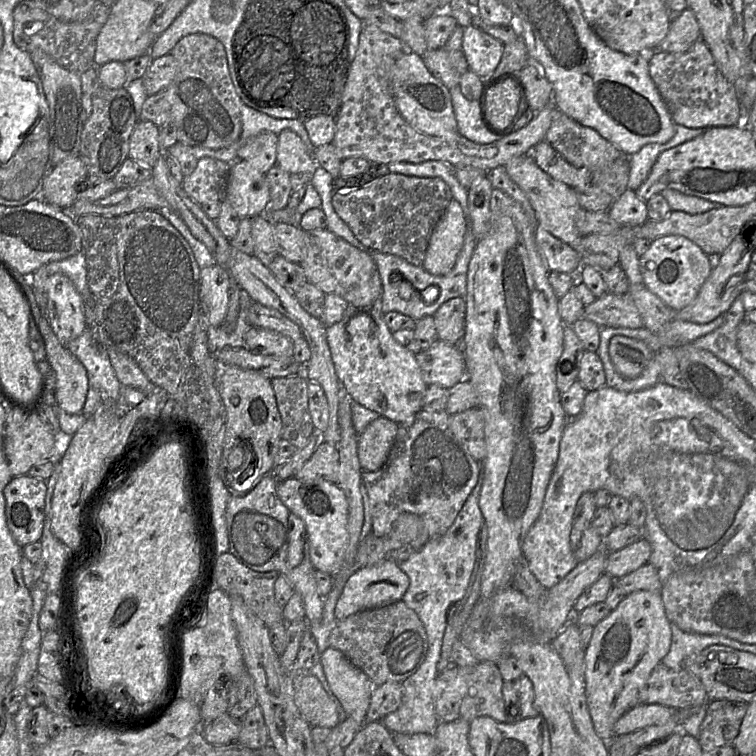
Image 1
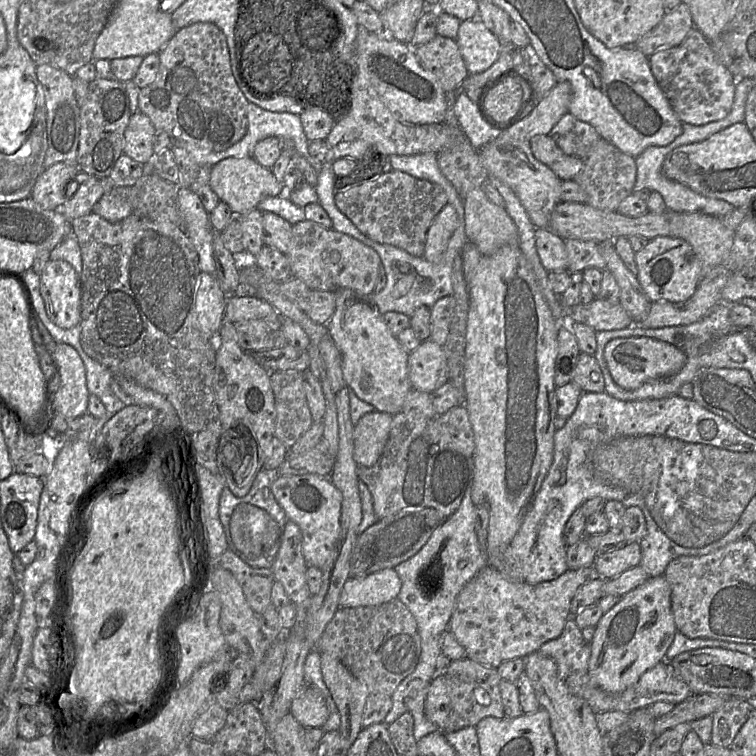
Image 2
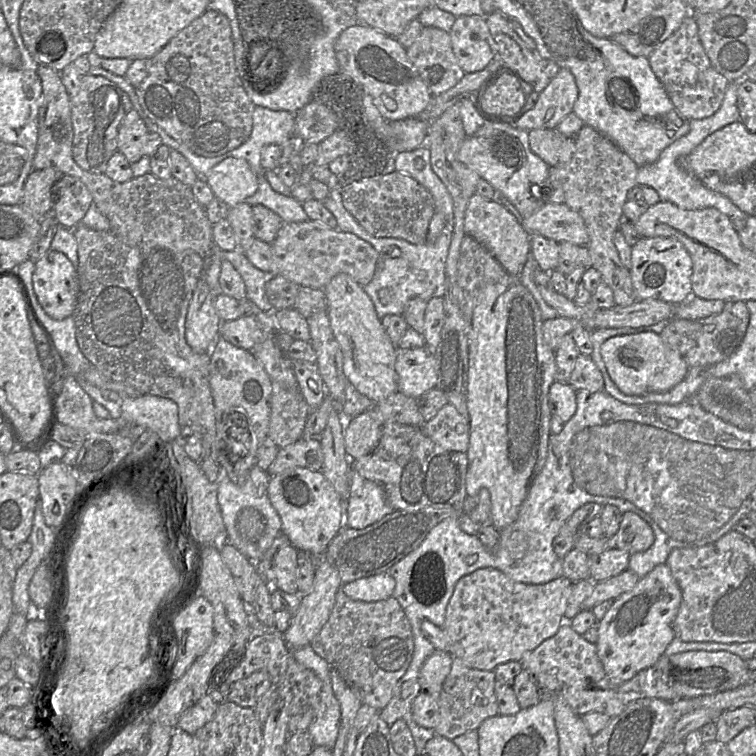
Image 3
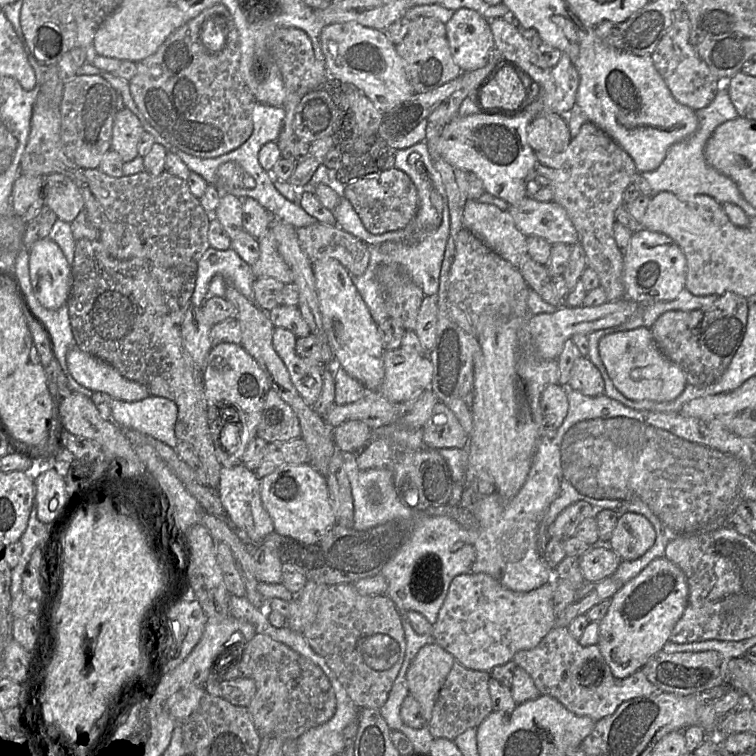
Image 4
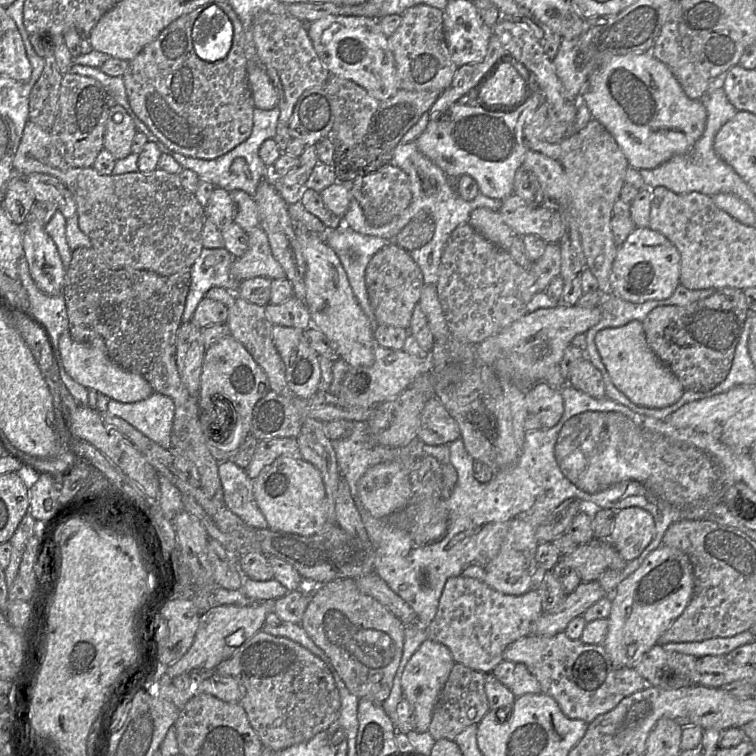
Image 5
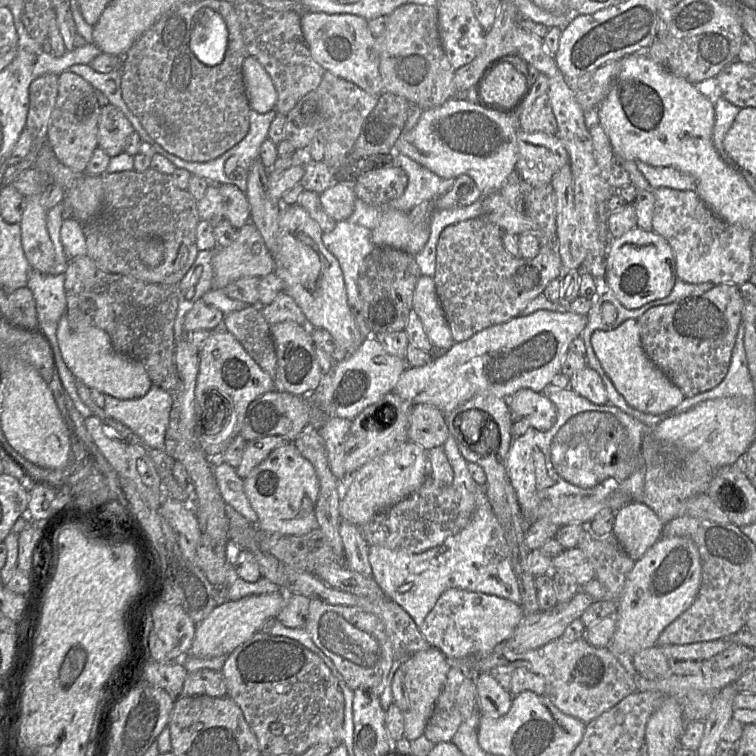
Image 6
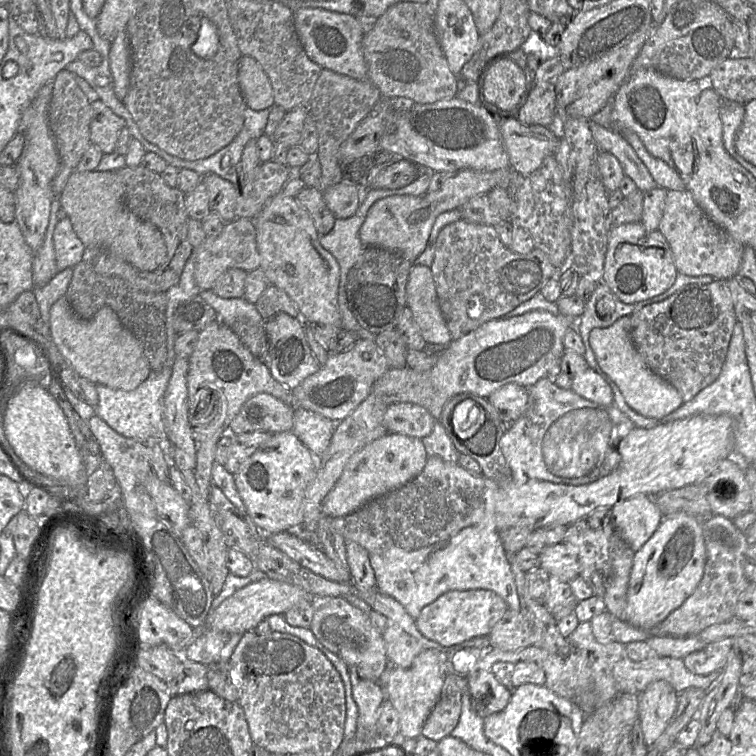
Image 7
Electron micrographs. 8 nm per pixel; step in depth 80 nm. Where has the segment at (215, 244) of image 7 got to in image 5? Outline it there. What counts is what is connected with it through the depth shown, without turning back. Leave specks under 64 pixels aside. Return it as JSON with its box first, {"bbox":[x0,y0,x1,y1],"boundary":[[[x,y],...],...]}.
{"bbox":[230,226,286,282],"boundary":[[[260,226],[249,230],[248,249],[241,256],[236,257],[230,266],[231,276],[241,282],[254,277],[268,279],[286,278],[285,271],[274,258],[268,237]]]}

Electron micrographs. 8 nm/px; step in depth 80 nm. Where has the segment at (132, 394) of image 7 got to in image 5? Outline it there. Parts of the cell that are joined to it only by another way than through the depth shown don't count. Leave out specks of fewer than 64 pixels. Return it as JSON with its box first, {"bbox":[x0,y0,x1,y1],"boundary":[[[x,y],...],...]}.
{"bbox":[108,392,175,449],"boundary":[[[154,392],[146,399],[123,403],[109,399],[108,412],[118,416],[161,447],[171,449],[171,430],[175,413],[173,400]]]}

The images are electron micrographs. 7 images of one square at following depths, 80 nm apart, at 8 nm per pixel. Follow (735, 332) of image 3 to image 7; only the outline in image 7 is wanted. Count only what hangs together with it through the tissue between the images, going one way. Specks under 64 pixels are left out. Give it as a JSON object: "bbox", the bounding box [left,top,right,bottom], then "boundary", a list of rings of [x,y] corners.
{"bbox":[630,280,737,403],"boundary":[[[727,280],[688,285],[667,299],[634,312],[630,319],[631,340],[646,365],[674,386],[684,403],[719,377],[737,323]]]}

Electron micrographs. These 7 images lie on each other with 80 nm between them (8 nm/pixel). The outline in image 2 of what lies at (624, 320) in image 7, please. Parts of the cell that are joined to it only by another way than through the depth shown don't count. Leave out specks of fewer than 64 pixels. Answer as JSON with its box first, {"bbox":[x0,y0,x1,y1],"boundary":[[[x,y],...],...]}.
{"bbox":[604,337,686,390],"boundary":[[[619,337],[610,340],[604,358],[614,382],[625,390],[635,390],[645,382],[673,376],[686,363],[686,354],[679,347],[649,337]]]}

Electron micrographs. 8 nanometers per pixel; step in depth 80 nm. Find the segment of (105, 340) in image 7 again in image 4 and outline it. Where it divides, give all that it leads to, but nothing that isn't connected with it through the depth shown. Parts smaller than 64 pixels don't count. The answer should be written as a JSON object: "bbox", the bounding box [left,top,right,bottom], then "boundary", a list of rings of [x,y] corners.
{"bbox":[66,346,150,402],"boundary":[[[77,346],[68,351],[66,361],[72,377],[92,391],[105,392],[127,402],[140,401],[150,395],[146,386],[125,378],[116,368]]]}

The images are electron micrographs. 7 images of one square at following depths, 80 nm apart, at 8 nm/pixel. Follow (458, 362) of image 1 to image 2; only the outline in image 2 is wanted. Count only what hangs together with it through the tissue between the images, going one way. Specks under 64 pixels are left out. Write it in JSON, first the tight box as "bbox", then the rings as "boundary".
{"bbox":[408,339,448,393],"boundary":[[[430,339],[408,356],[408,372],[414,390],[432,393],[448,382],[448,367],[442,346]]]}

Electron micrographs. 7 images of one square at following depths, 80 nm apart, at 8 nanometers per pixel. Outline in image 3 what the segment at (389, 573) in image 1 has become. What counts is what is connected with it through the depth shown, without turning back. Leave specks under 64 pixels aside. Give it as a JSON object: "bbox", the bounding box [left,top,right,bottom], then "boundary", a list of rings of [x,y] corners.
{"bbox":[342,572,395,602],"boundary":[[[385,572],[343,584],[342,590],[352,600],[375,602],[392,597],[395,586],[395,579]]]}

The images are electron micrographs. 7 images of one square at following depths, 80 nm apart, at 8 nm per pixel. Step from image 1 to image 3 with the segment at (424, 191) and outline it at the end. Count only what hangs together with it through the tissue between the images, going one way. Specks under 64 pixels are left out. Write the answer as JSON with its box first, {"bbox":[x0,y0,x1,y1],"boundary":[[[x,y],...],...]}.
{"bbox":[340,171,435,244],"boundary":[[[394,171],[376,179],[352,183],[340,193],[345,209],[371,236],[400,238],[412,244],[426,242],[435,203],[431,193],[410,176]]]}

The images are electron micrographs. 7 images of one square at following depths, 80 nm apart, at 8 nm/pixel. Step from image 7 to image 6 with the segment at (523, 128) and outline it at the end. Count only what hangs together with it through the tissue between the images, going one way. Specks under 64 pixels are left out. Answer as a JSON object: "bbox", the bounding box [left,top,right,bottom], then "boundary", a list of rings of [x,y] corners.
{"bbox":[516,129,569,188],"boundary":[[[521,129],[517,135],[518,159],[516,169],[522,179],[532,188],[551,184],[554,174],[569,163],[569,154],[557,135],[547,135],[542,132],[527,133]]]}

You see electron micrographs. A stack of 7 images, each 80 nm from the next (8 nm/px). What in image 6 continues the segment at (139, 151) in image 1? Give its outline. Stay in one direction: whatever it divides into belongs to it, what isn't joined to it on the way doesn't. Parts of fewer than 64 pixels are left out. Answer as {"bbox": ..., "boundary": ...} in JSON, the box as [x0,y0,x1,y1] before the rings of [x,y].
{"bbox":[98,105,135,157],"boundary":[[[115,105],[101,107],[98,122],[98,146],[110,157],[125,151],[128,137],[135,131],[124,113]]]}

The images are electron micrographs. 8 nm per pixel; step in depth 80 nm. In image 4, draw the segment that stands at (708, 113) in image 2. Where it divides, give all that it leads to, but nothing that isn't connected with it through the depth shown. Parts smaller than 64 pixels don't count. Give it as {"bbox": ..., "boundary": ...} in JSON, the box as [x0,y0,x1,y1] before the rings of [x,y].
{"bbox":[651,6,719,111],"boundary":[[[683,6],[673,15],[673,23],[666,35],[651,54],[653,63],[664,79],[673,97],[682,105],[694,111],[707,107],[719,91],[719,78],[709,69],[707,64],[697,55],[689,42],[690,21]]]}

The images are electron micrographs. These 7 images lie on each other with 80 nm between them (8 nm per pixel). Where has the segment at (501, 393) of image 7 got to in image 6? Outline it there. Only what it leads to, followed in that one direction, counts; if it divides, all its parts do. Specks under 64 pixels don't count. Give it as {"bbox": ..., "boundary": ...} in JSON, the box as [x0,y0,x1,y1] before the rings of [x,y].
{"bbox":[507,389,556,431],"boundary":[[[520,389],[507,399],[513,420],[526,420],[537,430],[546,431],[556,419],[554,404],[542,393],[531,389]]]}

